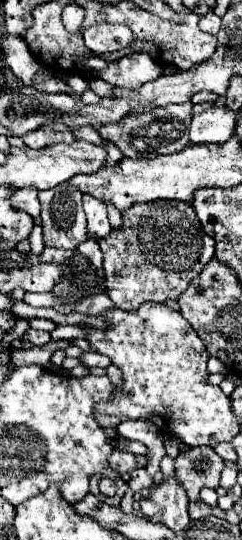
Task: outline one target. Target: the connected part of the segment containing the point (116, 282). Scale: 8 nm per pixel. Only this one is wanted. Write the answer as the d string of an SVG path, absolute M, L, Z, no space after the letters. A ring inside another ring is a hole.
M150 201L130 205L122 213L122 221L120 229L112 229L110 235L98 239L104 253L108 297L122 311L136 311L148 301L178 299L214 257L216 241L204 233L190 203Z

